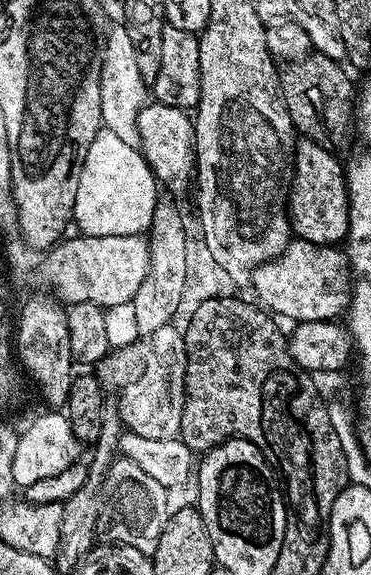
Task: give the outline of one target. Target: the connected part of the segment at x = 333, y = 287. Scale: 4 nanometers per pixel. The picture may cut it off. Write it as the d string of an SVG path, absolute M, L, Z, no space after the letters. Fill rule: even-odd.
M293 237L290 238L287 249L283 249L283 253L279 253L271 261L267 261L253 270L252 283L253 291L257 294L255 296L256 302L264 310L282 320L284 320L283 318L293 319L294 324L306 323L307 321L333 321L346 314L351 298L349 256L340 246L324 247L323 245L315 245L311 241L303 241Z

